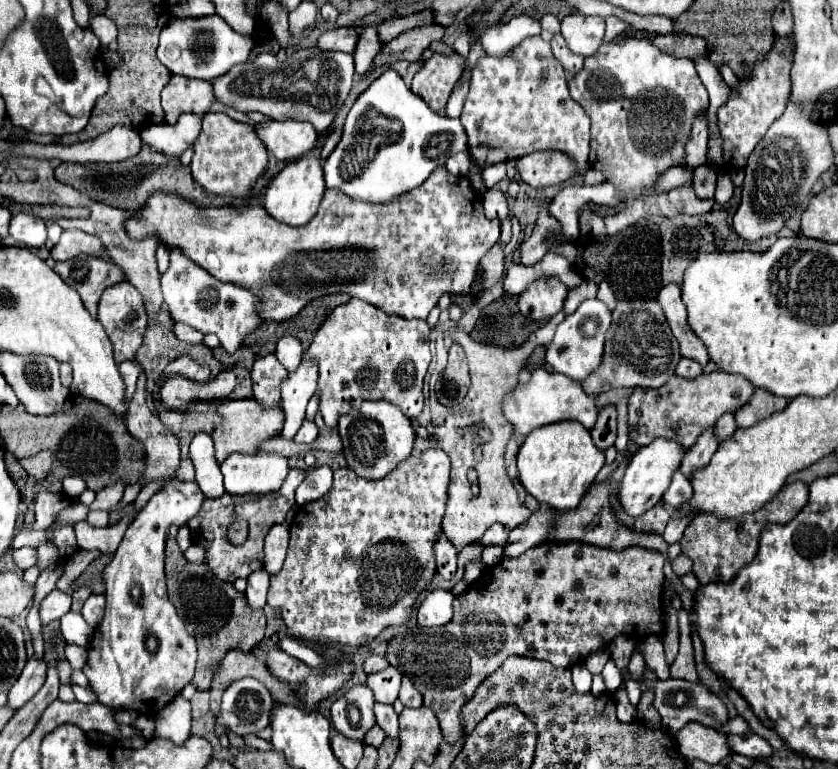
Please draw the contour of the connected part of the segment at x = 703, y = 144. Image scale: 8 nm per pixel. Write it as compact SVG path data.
M708 113L698 115L686 143L686 167L700 167L706 163L708 151Z

